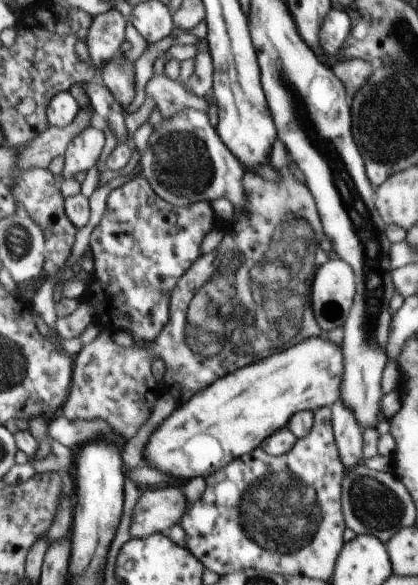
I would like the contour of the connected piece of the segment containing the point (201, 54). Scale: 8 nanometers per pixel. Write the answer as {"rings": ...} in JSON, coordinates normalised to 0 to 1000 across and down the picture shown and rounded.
{"rings":[[[478,67],[478,74],[469,79],[474,92],[467,97],[467,121],[435,147],[457,162],[488,168],[507,156],[512,108],[500,87],[493,85],[493,67]]]}

